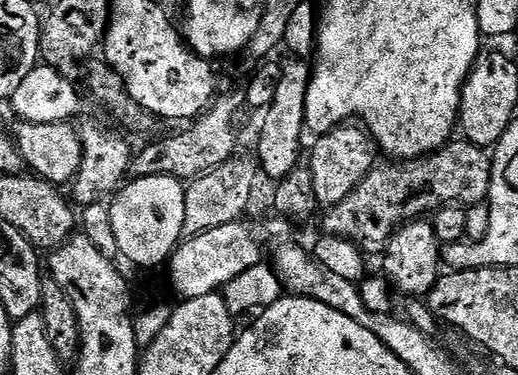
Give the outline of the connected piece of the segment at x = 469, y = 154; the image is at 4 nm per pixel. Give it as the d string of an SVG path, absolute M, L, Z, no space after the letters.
M452 139L426 157L376 164L353 191L334 209L326 210L323 225L328 234L354 239L364 254L382 254L391 237L409 221L434 214L446 205L481 206L488 200L491 183L492 154L465 139Z

